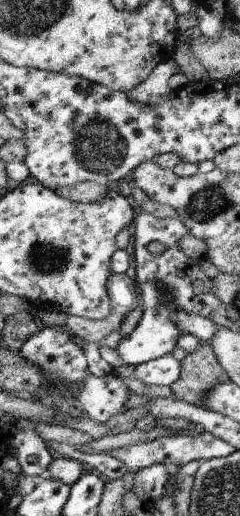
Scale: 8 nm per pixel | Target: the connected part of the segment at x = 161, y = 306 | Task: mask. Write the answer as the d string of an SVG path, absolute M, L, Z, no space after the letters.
M137 209L131 232L134 234L136 282L142 295L142 319L134 332L120 341L116 350L122 363L138 366L175 351L182 335L173 321L176 313L210 318L212 313L222 312L222 305L212 292L212 279L206 277L201 265L190 260L181 249L180 241L189 235L184 222L179 218L158 219Z

